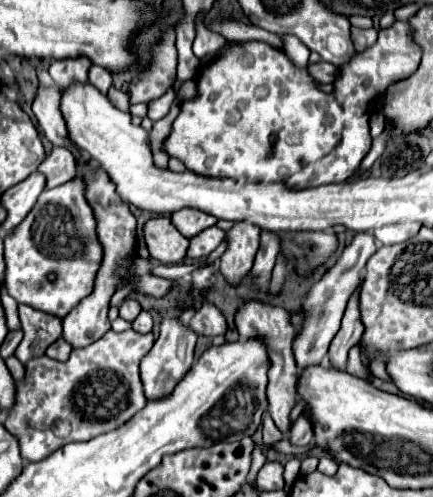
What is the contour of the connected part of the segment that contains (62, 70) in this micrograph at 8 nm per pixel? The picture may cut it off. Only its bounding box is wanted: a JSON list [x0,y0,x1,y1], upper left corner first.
[49,58,91,88]

